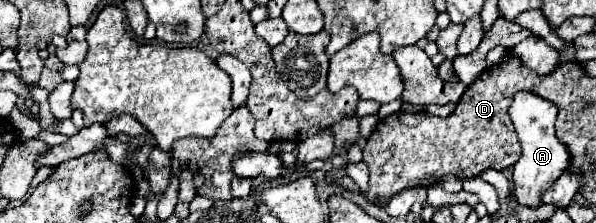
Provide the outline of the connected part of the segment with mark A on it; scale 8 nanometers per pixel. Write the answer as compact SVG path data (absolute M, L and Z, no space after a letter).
M516 93L514 103L510 105L510 117L514 121L518 141L522 145L522 155L520 161L514 165L514 195L520 205L526 207L538 207L542 205L540 201L540 191L548 189L554 179L566 169L568 165L568 153L566 145L562 145L554 133L554 123L556 123L558 107L550 101L532 93Z

